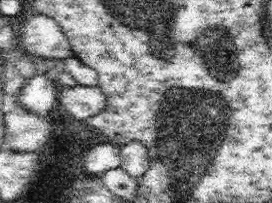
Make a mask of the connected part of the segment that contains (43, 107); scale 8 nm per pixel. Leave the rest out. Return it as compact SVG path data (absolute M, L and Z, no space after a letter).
M45 74L35 75L27 80L17 100L25 110L39 117L48 117L58 99L59 88L57 81L48 79Z

